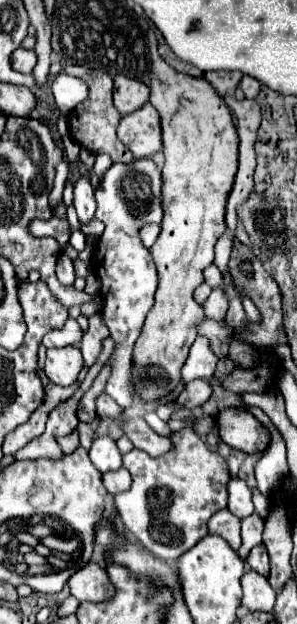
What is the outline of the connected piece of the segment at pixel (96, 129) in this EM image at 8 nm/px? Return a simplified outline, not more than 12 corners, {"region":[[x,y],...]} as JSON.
{"region":[[65,66],[89,86],[67,116],[71,138],[113,162],[131,162],[115,134],[121,114],[103,70]]}

